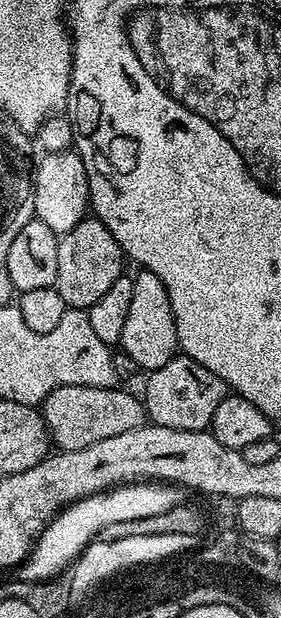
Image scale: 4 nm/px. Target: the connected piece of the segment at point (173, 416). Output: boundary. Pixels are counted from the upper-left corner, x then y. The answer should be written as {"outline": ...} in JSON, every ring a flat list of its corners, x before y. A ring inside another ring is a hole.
{"outline":[[183,354,173,356,170,362,166,362,166,366,151,369,147,376,148,381,144,384,144,392,142,391,144,411,147,419,158,428,173,428,187,432,205,431,211,425,214,410,218,410,222,398,230,392,228,385,222,382,222,378,218,378,218,374,213,374,212,371,206,370,206,366,194,362,194,358]]}

